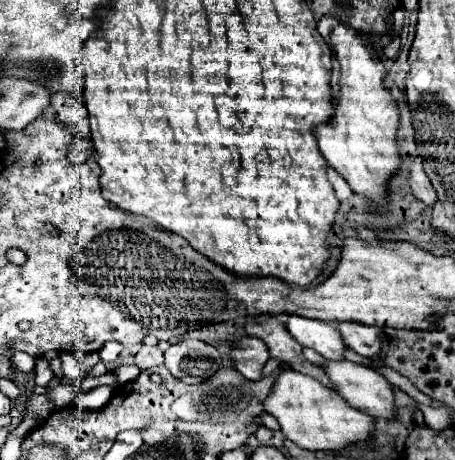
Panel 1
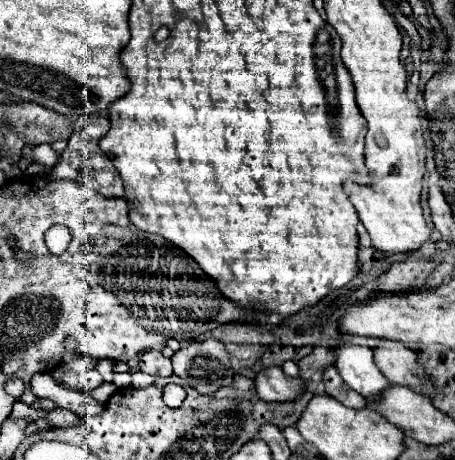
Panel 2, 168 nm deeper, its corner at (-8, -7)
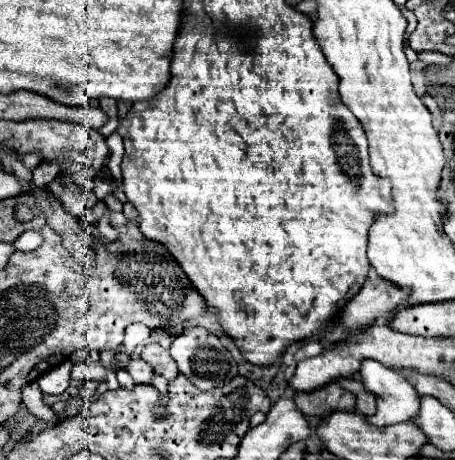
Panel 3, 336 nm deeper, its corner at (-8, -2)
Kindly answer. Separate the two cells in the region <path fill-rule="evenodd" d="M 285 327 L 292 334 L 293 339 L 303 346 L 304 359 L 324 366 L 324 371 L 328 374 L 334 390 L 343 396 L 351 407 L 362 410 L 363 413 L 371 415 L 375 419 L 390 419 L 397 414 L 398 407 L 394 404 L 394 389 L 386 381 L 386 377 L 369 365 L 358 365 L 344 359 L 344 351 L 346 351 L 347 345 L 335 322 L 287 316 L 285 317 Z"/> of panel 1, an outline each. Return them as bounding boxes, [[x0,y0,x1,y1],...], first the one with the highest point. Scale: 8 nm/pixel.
[[285,316,347,361],[303,347,398,419]]

